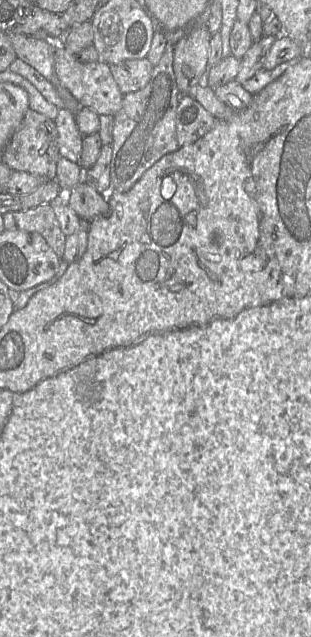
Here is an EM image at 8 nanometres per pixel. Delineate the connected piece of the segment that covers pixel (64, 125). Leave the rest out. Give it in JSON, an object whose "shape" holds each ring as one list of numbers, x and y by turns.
{"shape":[[60,109,55,124,58,129,58,145,61,157,80,164,84,136,77,126,76,115,67,109]]}

